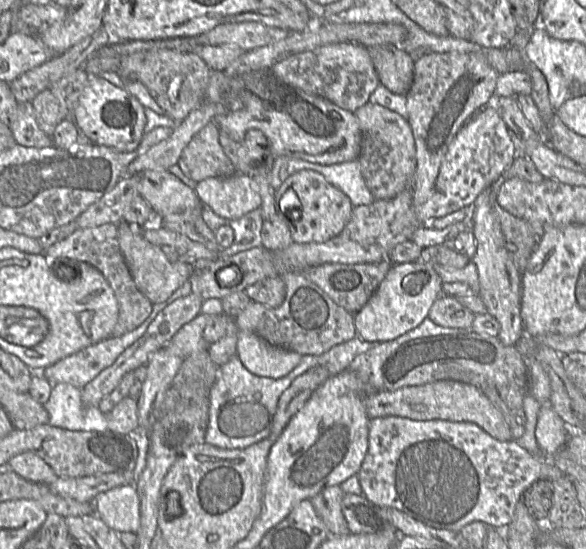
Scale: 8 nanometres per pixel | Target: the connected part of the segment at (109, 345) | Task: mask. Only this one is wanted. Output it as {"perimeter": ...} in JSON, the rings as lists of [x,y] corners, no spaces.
{"perimeter":[[[186,281],[176,289],[166,301],[153,304],[152,312],[149,317],[135,329],[120,336],[111,337],[96,344],[92,344],[45,368],[44,377],[53,384],[51,395],[43,404],[49,414],[48,425],[71,431],[108,430],[106,414],[101,412],[97,407],[86,406],[82,399],[81,389],[93,380],[101,371],[111,366],[126,348],[138,340],[162,309],[174,300],[187,296],[190,292],[190,282]]]}

